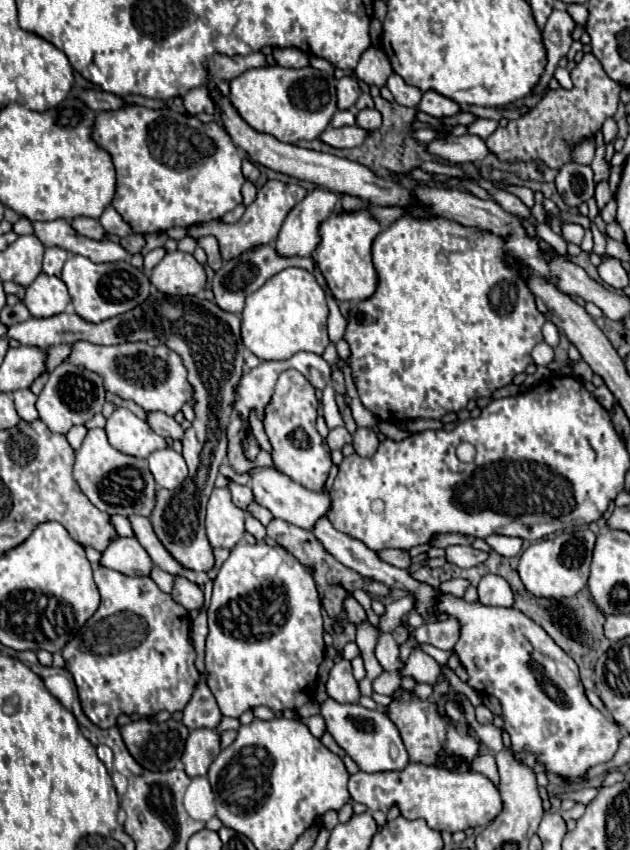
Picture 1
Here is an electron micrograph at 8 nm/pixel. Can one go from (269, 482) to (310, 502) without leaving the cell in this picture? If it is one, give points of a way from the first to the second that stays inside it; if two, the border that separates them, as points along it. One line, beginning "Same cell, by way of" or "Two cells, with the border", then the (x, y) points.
Same cell, by way of (306, 499)

